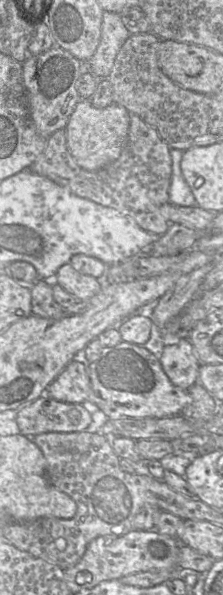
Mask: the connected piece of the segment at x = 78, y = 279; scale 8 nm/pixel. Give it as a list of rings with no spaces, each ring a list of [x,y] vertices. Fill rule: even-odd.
[[[69,263],[63,265],[55,277],[56,283],[79,301],[94,297],[103,287],[103,279],[82,274]]]

